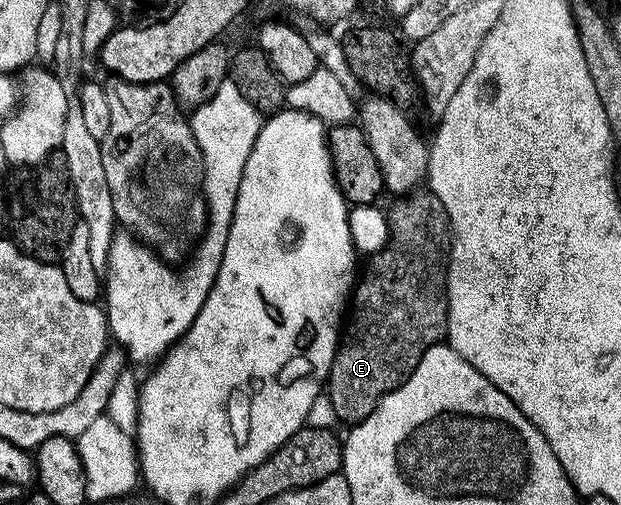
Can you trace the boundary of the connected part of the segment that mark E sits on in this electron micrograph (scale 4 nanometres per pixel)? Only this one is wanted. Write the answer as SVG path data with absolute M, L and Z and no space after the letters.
M430 190L412 191L394 202L396 204L387 212L387 225L391 236L380 252L370 253L368 260L371 261L368 262L367 269L364 272L362 269L361 275L358 277L349 301L349 319L346 321L345 331L339 337L339 346L335 349L335 357L327 375L325 394L333 402L336 421L343 423L344 420L347 426L360 424L365 418L369 418L369 414L373 414L373 410L381 402L381 398L397 386L405 383L409 374L413 374L413 370L417 370L417 362L421 362L425 350L429 350L435 344L440 343L447 335L447 270L451 266L451 241L453 239L451 219L447 216L445 206L441 206L441 198L437 198L437 194L433 194Z

